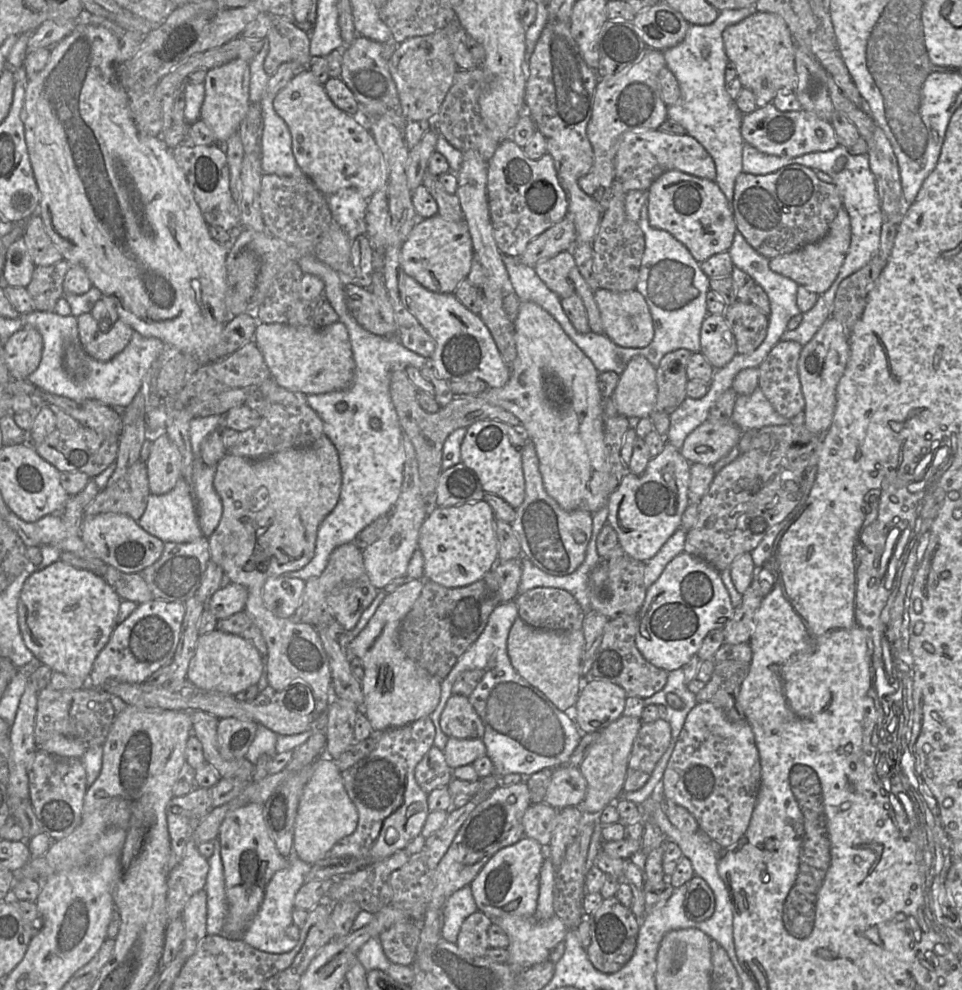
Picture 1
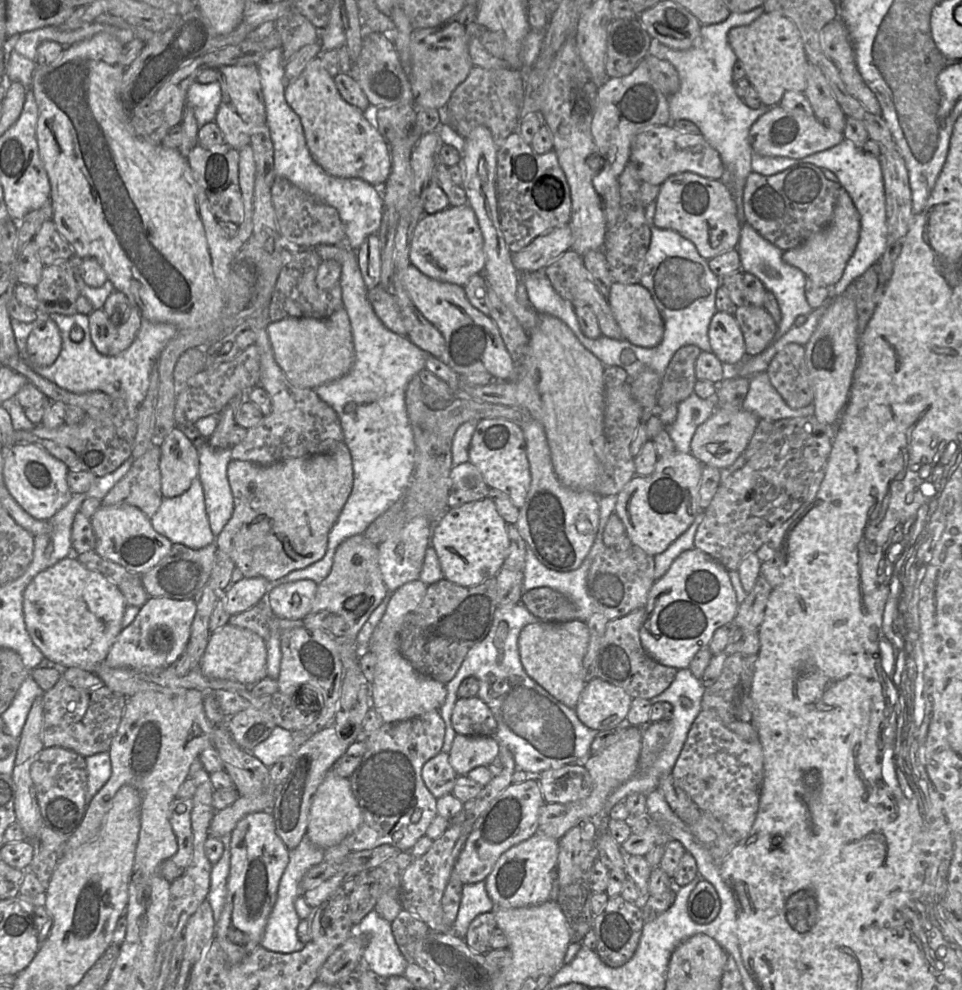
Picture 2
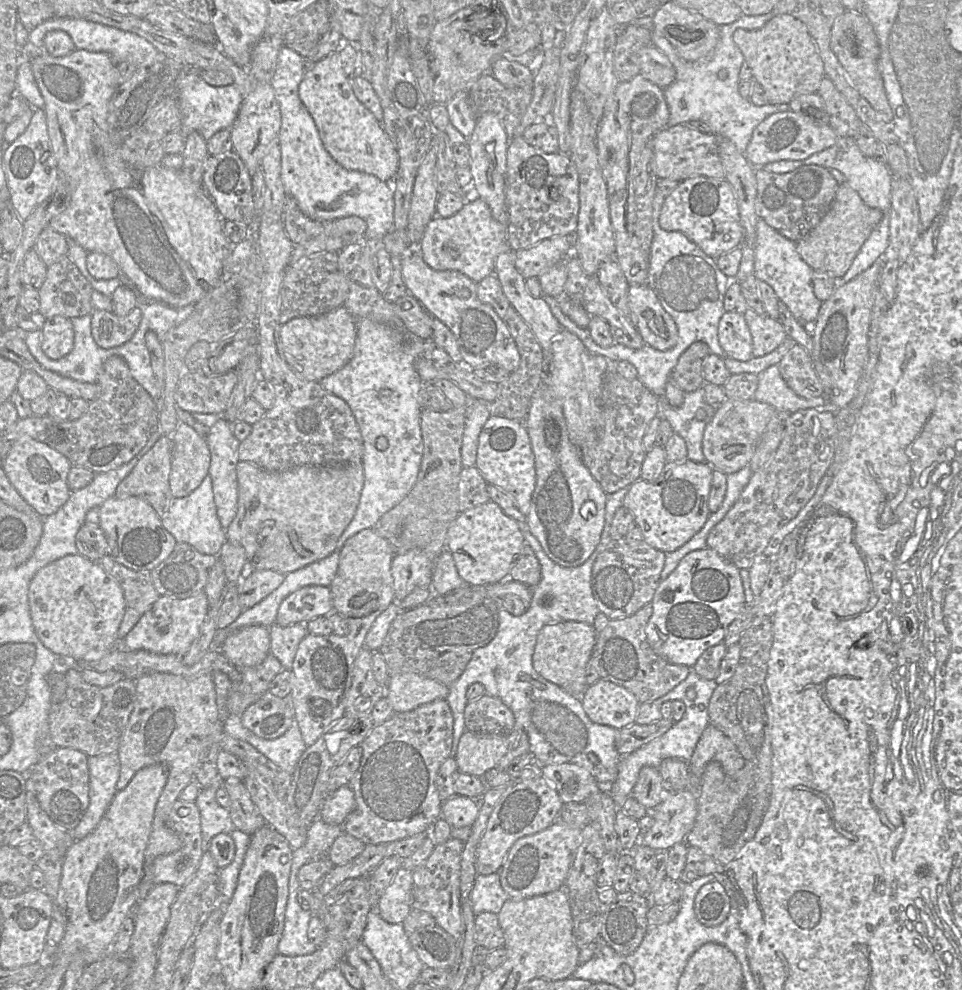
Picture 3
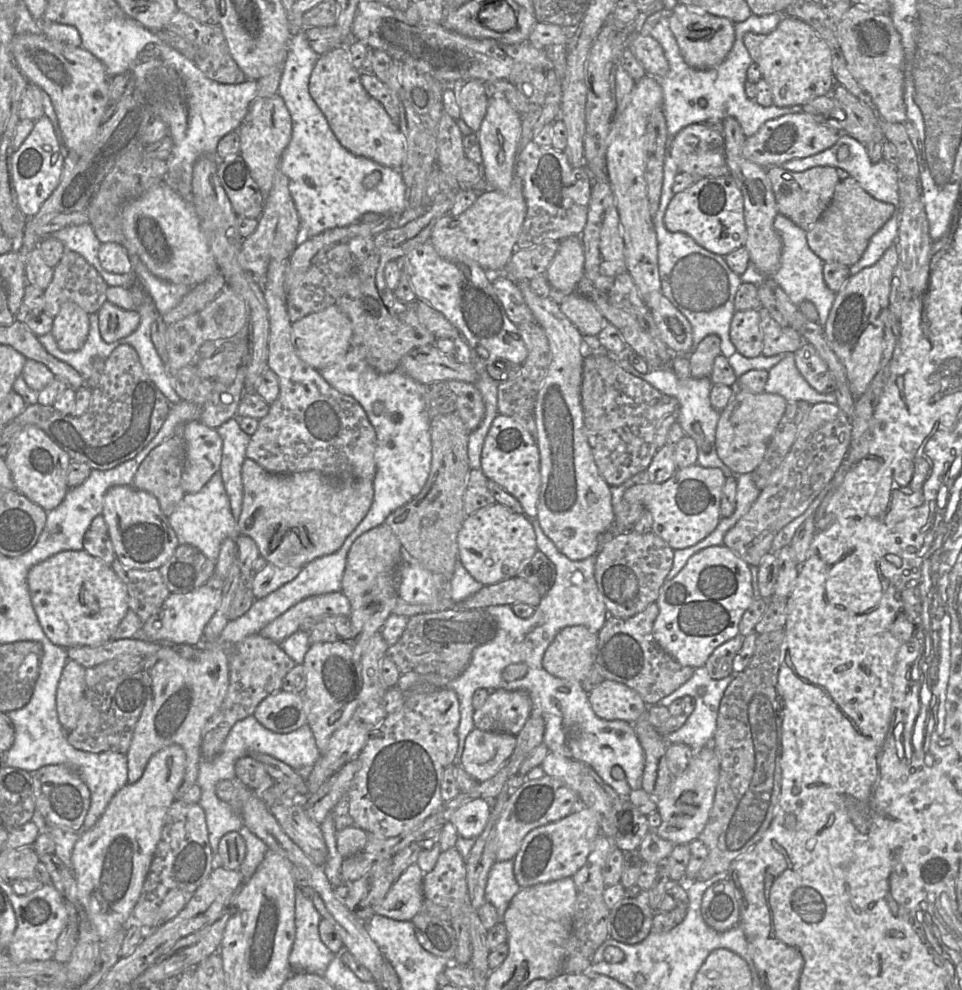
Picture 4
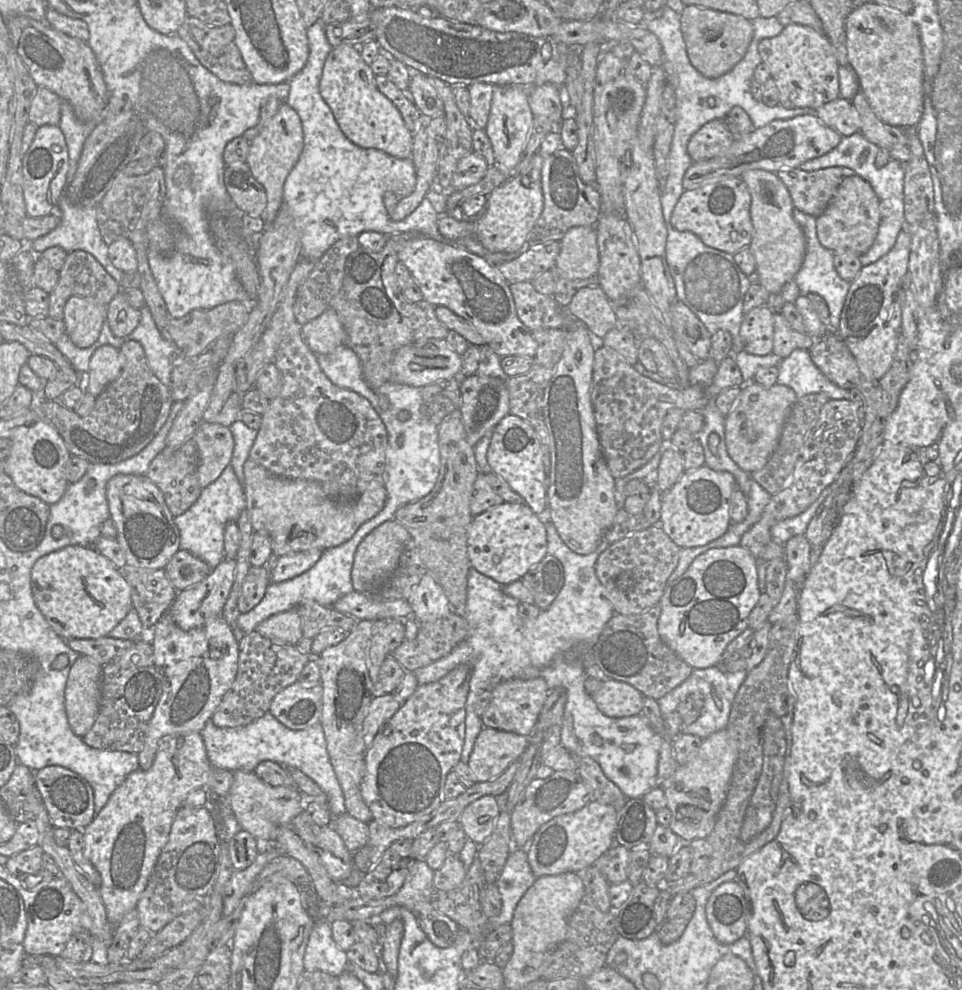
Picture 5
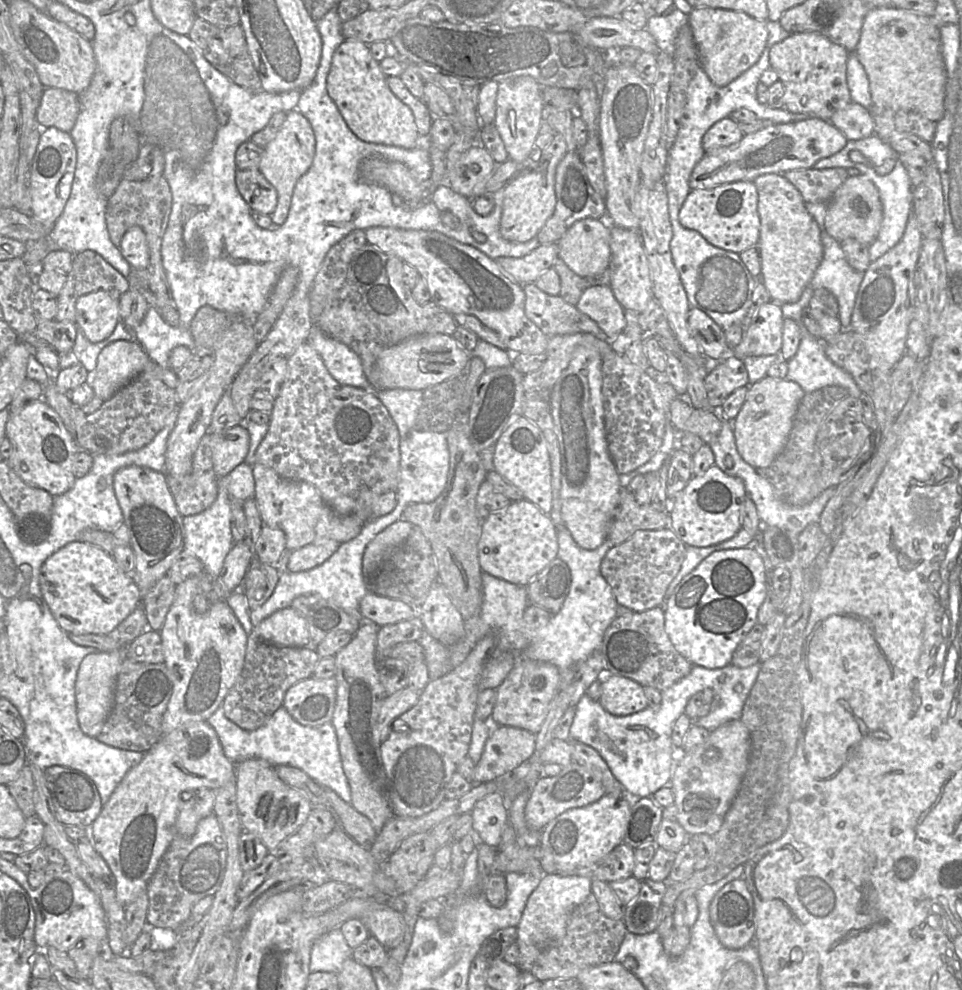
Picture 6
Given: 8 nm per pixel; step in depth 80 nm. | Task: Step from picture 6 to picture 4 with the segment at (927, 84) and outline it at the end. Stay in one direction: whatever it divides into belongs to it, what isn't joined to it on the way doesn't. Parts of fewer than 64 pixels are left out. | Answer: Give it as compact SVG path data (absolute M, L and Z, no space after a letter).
M852 6L839 23L838 40L849 72L871 97L878 116L888 122L905 124L907 122L903 98L905 53L901 37L890 15L862 6Z

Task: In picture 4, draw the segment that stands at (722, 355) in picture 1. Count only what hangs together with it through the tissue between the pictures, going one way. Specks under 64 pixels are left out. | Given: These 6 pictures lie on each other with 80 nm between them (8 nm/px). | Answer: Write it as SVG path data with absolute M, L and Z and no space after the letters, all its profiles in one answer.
M761 309L736 311L730 324L730 340L737 353L746 358L757 358L763 351L760 329Z

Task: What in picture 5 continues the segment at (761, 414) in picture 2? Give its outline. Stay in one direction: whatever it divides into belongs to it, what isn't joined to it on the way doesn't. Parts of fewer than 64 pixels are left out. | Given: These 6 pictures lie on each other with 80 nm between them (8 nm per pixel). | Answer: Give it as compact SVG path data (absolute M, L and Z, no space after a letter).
M796 349L778 365L776 384L792 388L798 398L825 393L830 400L852 400L851 393L832 383L813 363L809 350Z

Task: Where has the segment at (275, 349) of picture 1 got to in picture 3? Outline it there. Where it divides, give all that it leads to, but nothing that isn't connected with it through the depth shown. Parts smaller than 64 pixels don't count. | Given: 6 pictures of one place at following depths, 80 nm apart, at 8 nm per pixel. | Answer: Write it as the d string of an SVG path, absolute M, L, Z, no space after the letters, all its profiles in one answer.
M343 306L318 316L293 318L278 329L279 350L293 372L301 379L320 382L350 360L354 350L356 319Z

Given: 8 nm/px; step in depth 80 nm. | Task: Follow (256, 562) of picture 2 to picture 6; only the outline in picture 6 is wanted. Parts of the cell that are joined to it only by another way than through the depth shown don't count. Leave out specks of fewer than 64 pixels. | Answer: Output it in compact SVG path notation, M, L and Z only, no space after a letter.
M254 463L255 481L253 499L256 502L264 526L280 529L286 538L286 550L292 552L318 541L337 541L340 544L352 540L363 526L378 517L390 513L396 506L395 491L381 495L370 508L364 508L350 515L338 515L323 500L319 491L311 484L280 477L270 468Z

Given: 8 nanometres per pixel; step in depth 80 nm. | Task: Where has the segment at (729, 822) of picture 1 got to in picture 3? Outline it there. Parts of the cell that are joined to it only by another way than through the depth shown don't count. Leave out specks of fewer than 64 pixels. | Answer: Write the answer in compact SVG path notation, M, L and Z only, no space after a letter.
M712 724L703 731L689 760L693 776L701 777L706 766L716 761L729 776L740 771L745 763L735 744Z

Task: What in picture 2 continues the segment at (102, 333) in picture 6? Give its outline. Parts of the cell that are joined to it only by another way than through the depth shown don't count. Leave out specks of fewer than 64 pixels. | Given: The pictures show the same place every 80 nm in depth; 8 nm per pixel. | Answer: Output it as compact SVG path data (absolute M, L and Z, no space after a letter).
M48 319L33 329L28 336L26 346L30 356L30 367L53 364L62 348L62 338L57 324Z

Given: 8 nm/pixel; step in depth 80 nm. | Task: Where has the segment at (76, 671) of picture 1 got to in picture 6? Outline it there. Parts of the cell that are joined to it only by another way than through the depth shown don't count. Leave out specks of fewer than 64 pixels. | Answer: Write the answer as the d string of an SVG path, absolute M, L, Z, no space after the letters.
M81 541L70 542L44 562L39 585L60 628L73 635L108 635L140 606L142 598L135 580L120 569L109 553Z

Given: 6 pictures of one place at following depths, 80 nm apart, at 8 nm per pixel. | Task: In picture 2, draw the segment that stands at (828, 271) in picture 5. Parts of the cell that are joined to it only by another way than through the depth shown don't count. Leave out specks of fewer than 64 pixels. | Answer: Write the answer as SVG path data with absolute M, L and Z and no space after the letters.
M745 223L740 229L736 250L740 258L741 271L758 278L778 302L781 312L781 321L777 324L775 336L775 340L778 340L794 326L799 316L807 316L813 311L805 296L807 277L800 269L785 263L782 259L783 251L764 239L749 224Z

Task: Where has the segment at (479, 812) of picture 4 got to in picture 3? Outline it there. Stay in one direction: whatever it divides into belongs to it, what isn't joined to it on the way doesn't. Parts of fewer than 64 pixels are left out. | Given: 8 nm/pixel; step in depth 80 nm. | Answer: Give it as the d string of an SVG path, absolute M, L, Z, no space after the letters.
M455 795L442 802L440 817L452 828L472 827L479 808L478 799Z

